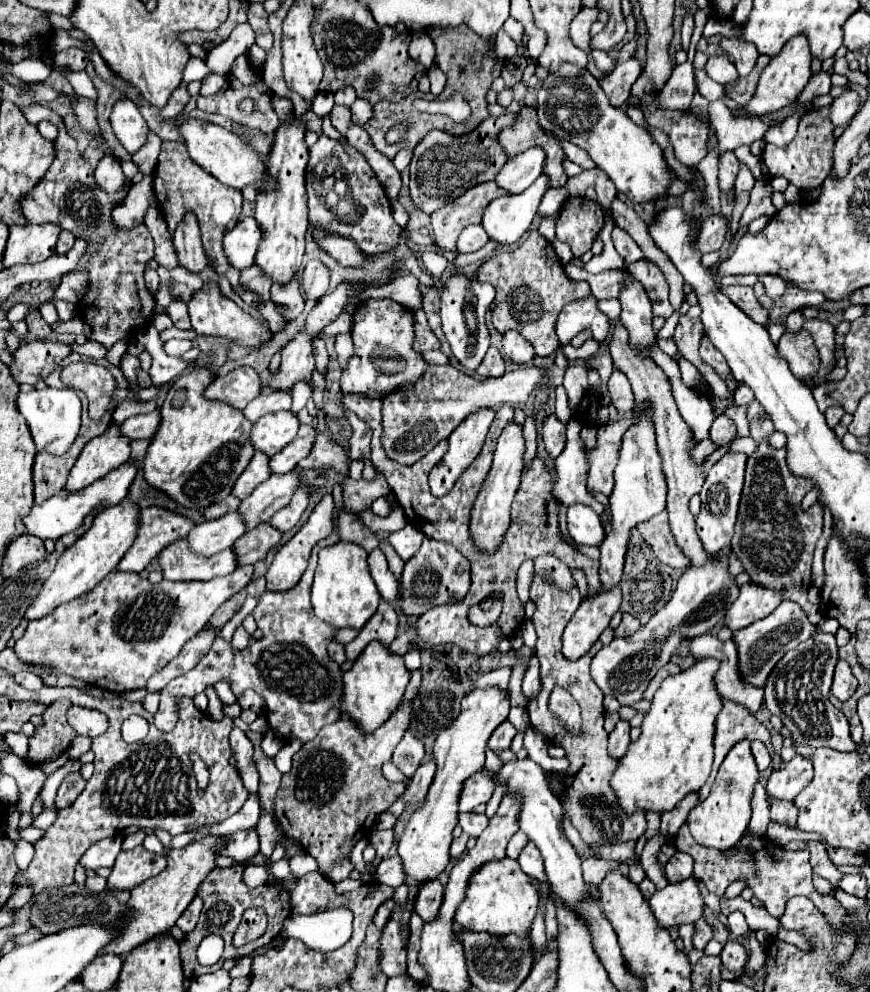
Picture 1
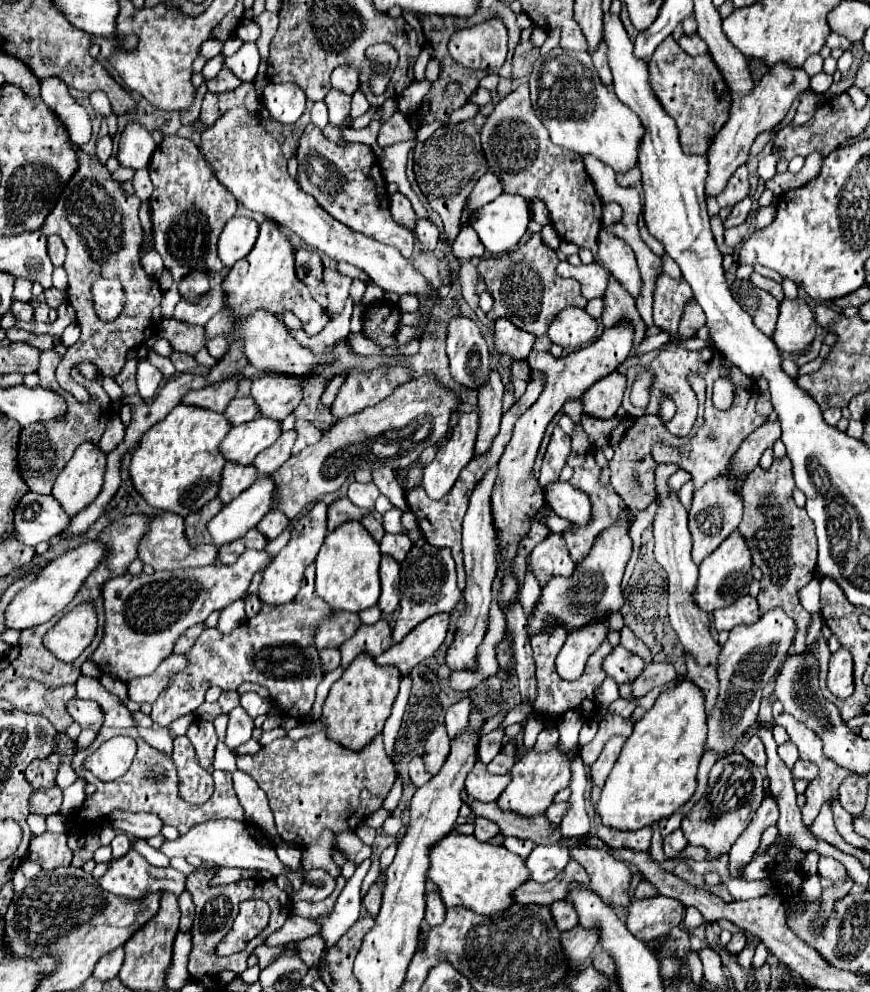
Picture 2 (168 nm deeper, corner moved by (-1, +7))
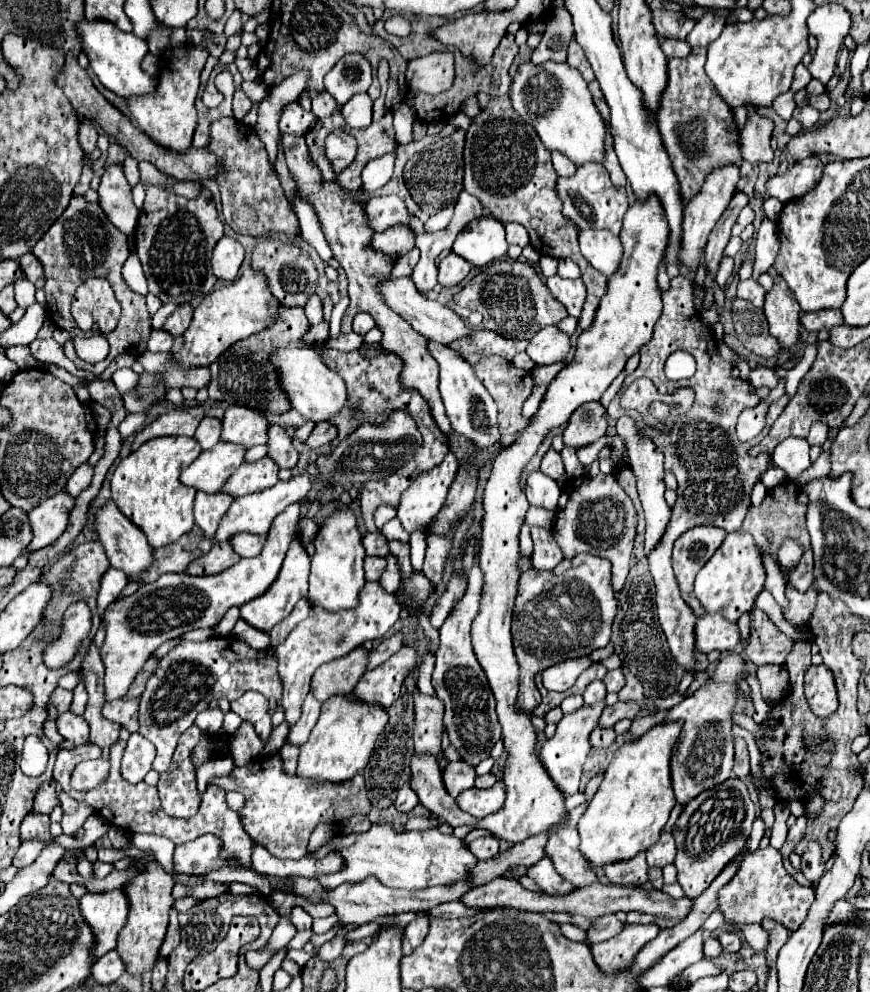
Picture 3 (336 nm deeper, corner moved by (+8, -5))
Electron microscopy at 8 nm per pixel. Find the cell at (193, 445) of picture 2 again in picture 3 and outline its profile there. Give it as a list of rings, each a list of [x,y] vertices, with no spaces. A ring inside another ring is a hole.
[[[154,438],[144,442],[138,450],[130,452],[130,456],[122,458],[116,466],[110,480],[112,500],[128,520],[146,532],[150,546],[166,546],[192,530],[196,490],[182,486],[180,472],[190,466],[200,452],[202,448],[198,446],[196,438]]]

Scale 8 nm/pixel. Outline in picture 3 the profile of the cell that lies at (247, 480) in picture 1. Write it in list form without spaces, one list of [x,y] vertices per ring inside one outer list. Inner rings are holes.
[[[214,492],[214,494],[196,494],[196,504],[194,504],[194,518],[196,524],[204,530],[206,536],[214,536],[220,518],[226,514],[226,510],[230,508],[234,498],[230,498],[230,494],[222,494],[222,492]]]

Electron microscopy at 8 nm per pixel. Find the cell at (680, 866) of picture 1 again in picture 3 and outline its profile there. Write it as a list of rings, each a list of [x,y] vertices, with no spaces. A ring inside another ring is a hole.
[[[662,832],[660,840],[650,850],[646,850],[650,868],[664,868],[674,862],[674,856],[676,856],[676,844],[670,832]]]

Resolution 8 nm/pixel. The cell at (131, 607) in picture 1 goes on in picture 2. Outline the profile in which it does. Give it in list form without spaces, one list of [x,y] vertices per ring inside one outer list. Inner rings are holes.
[[[247,550],[235,564],[211,564],[203,568],[163,570],[149,574],[123,574],[111,578],[103,586],[105,598],[105,636],[93,652],[93,660],[101,670],[115,674],[129,682],[139,676],[153,674],[153,670],[173,652],[175,640],[191,626],[201,624],[211,612],[223,610],[235,600],[243,598],[251,578],[263,572],[271,554],[267,550]]]

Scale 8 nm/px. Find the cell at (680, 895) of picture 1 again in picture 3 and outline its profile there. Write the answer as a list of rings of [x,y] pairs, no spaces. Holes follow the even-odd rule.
[[[624,924],[622,932],[606,942],[598,942],[592,946],[594,962],[608,974],[622,970],[632,964],[634,956],[640,948],[656,938],[660,928],[656,924]]]

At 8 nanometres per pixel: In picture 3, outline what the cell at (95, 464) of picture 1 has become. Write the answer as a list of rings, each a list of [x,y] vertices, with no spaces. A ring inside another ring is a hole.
[[[64,488],[58,494],[54,494],[50,500],[30,510],[28,516],[34,530],[34,538],[26,550],[40,550],[52,544],[54,540],[58,540],[68,526],[68,518],[74,508],[74,502],[76,498],[70,496],[68,490]]]

